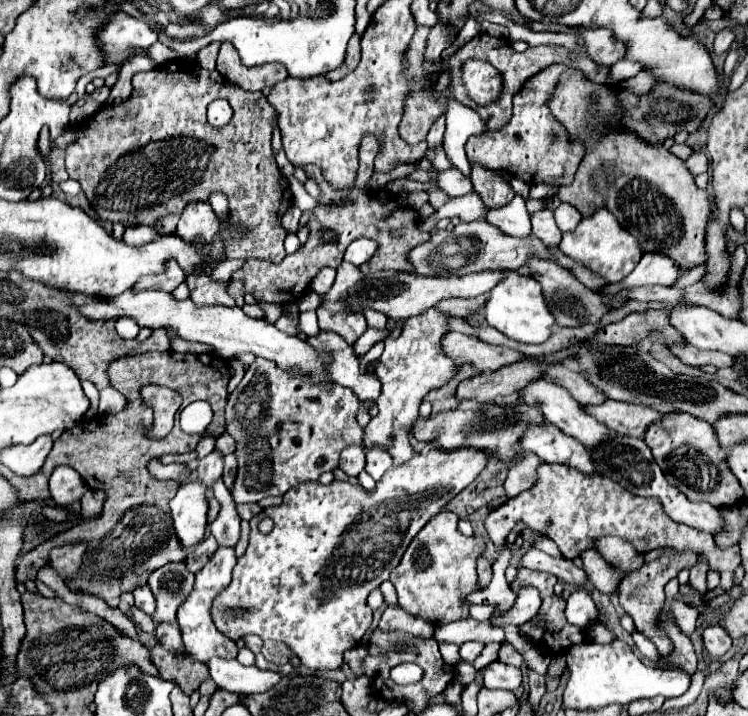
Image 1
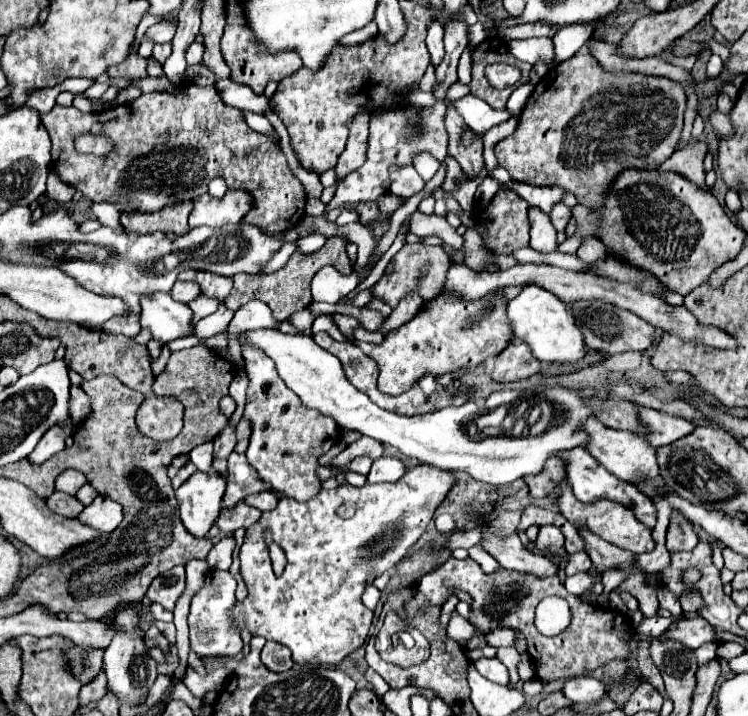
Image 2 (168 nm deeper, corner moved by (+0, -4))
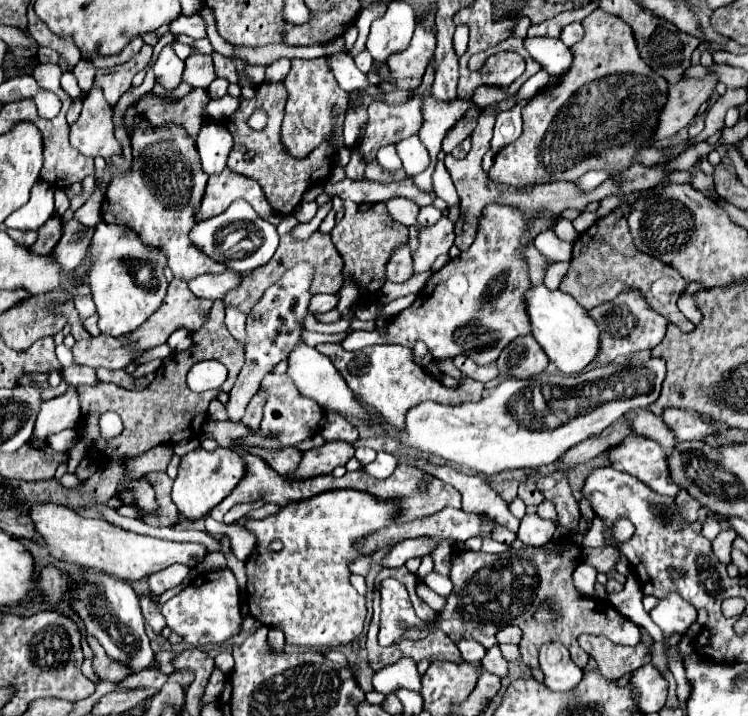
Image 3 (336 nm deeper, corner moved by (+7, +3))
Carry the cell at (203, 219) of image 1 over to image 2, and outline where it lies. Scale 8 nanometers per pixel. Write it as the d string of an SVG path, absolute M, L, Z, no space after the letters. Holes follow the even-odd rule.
M228 189L220 199L206 193L194 201L190 227L208 225L220 229L230 223L240 223L242 217L252 209L252 203L254 199L246 189Z

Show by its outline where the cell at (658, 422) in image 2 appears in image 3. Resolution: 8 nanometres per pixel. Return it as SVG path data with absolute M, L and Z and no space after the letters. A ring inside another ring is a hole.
M667 408L663 410L661 418L673 430L677 440L705 440L713 434L713 428L699 412Z

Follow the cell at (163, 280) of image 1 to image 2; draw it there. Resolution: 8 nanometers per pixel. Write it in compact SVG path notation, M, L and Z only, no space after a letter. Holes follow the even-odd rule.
M176 281L176 285L172 287L172 297L178 299L180 303L190 303L194 301L196 297L202 295L202 289L200 285L196 285L194 281Z

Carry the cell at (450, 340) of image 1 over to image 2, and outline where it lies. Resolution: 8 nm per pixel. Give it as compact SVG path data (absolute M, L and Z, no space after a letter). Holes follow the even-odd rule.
M516 341L508 345L498 357L496 357L496 369L492 373L494 381L500 383L510 383L510 381L520 381L526 377L532 377L540 373L542 363L532 355L530 347L524 341Z

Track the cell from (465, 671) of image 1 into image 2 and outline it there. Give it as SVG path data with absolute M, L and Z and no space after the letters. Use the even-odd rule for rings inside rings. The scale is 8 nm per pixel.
M480 657L480 659L472 661L472 663L474 663L476 671L478 671L482 677L486 677L488 681L498 683L498 685L510 685L510 681L508 681L508 671L506 671L506 667L504 667L496 657L494 657L494 659Z

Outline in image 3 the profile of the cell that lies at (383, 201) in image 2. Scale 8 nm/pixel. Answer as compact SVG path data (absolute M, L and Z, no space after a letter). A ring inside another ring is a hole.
M393 196L393 198L385 200L385 206L387 206L387 212L391 214L391 218L395 218L397 222L401 222L405 226L417 226L417 230L421 230L421 226L417 224L419 206L413 200L403 198L403 196Z

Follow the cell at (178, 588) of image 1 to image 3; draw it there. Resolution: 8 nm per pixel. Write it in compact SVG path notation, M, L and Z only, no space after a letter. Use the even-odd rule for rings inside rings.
M175 564L175 566L163 568L163 570L159 570L159 572L151 574L151 576L147 576L151 594L153 594L153 596L161 596L163 592L167 592L167 590L179 586L179 584L185 580L187 572L189 572L189 566L179 566L179 564Z

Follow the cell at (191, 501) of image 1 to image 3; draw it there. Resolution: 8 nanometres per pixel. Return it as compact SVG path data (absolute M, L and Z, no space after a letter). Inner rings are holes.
M197 448L185 454L179 464L179 474L173 482L173 502L179 514L185 516L189 522L201 520L237 486L243 474L245 474L245 464L239 458L239 454L231 448L217 448L213 452Z

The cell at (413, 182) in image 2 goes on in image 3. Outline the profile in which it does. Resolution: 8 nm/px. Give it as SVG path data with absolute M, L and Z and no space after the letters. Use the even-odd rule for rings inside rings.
M388 144L381 147L376 157L379 164L388 172L392 173L402 169L402 163L394 144Z

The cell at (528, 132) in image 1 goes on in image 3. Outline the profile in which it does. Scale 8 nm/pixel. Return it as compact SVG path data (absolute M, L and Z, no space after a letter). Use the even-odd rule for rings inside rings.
M593 10L583 20L585 36L571 46L573 64L559 76L559 84L545 86L523 106L523 134L495 154L495 162L489 170L491 180L509 186L529 186L557 180L577 180L589 170L605 170L613 178L631 166L643 148L653 146L653 136L659 122L659 110L667 102L667 80L651 72L641 60L631 26L621 18L603 10Z

